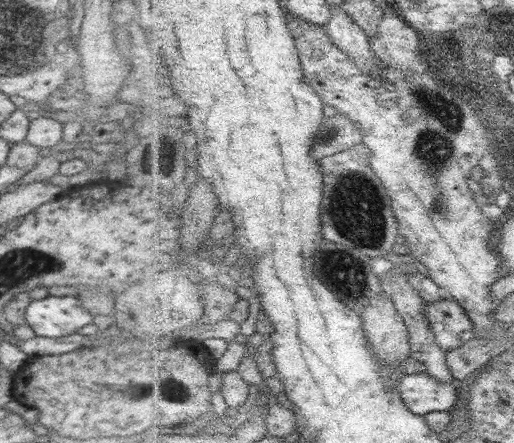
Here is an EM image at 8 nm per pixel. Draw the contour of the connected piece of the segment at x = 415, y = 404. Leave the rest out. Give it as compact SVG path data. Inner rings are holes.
M428 372L420 374L406 375L400 382L400 388L405 403L416 413L427 416L430 412L449 411L456 400L458 400L458 392L456 392L456 382L442 382Z

